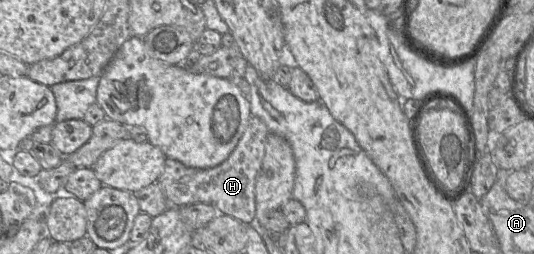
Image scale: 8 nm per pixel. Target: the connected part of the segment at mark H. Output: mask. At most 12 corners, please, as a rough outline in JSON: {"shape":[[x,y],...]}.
{"shape":[[251,116],[212,168],[167,158],[158,183],[170,206],[209,203],[244,224],[269,134]]}

